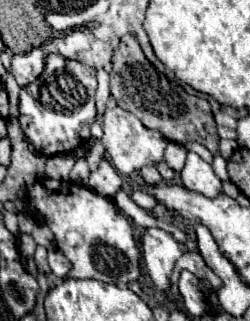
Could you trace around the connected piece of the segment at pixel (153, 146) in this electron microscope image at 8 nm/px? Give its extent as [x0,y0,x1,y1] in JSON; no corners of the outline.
[102,108,168,176]

